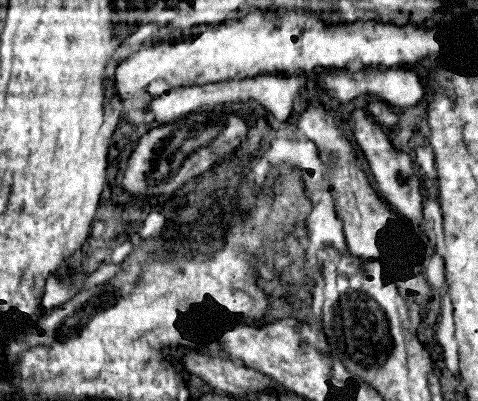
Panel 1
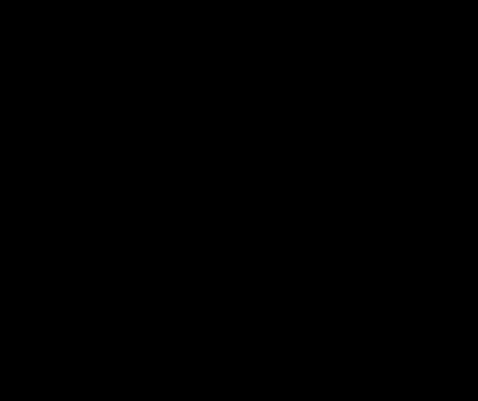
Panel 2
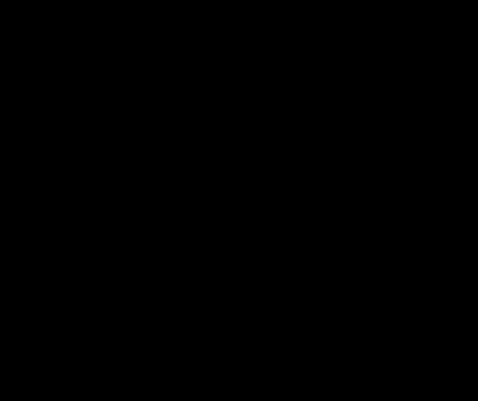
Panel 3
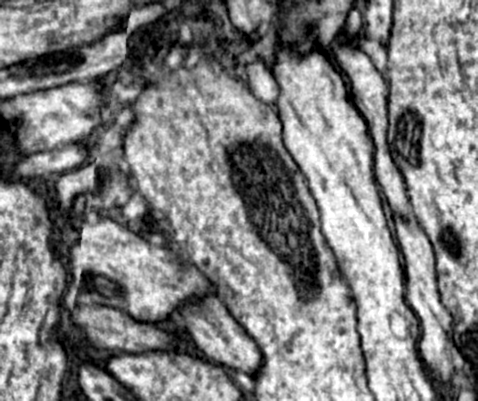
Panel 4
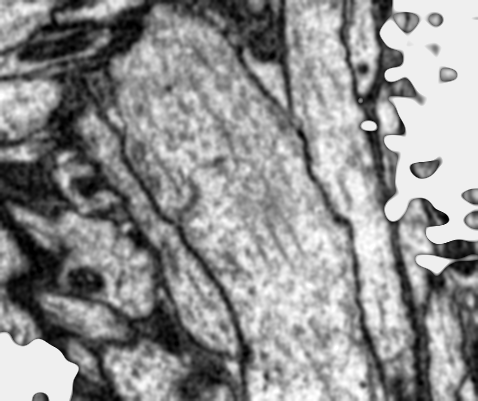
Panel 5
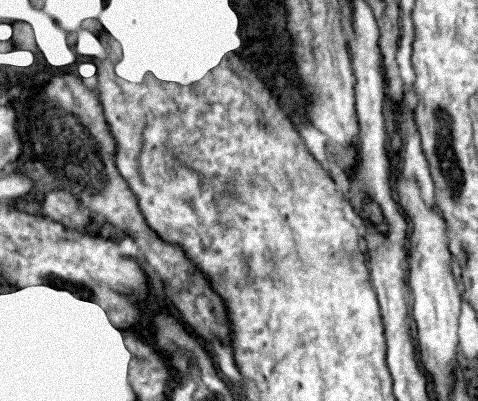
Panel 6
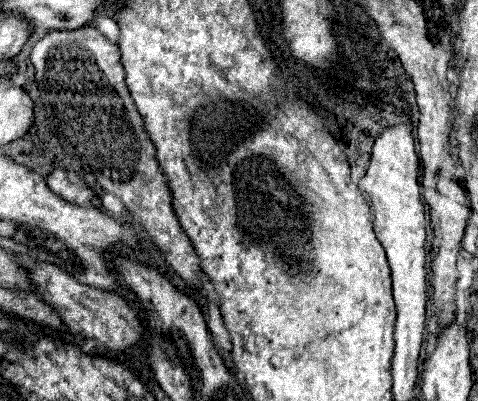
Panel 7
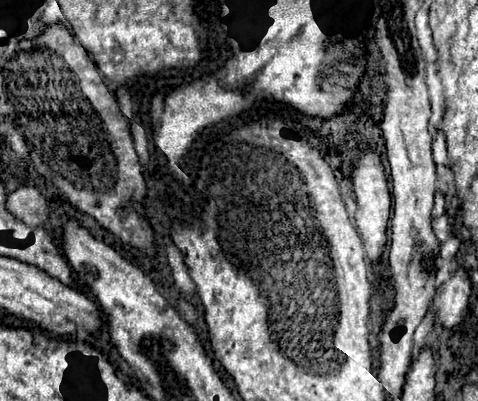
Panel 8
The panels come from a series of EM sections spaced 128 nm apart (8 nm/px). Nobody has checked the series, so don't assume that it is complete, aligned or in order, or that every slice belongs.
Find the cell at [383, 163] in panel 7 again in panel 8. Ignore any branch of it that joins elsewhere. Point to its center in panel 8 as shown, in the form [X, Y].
[375, 201]

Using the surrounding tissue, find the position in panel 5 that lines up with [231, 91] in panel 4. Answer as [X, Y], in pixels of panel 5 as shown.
[245, 98]

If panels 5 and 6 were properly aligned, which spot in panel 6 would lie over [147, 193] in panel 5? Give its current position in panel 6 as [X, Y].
[154, 210]

